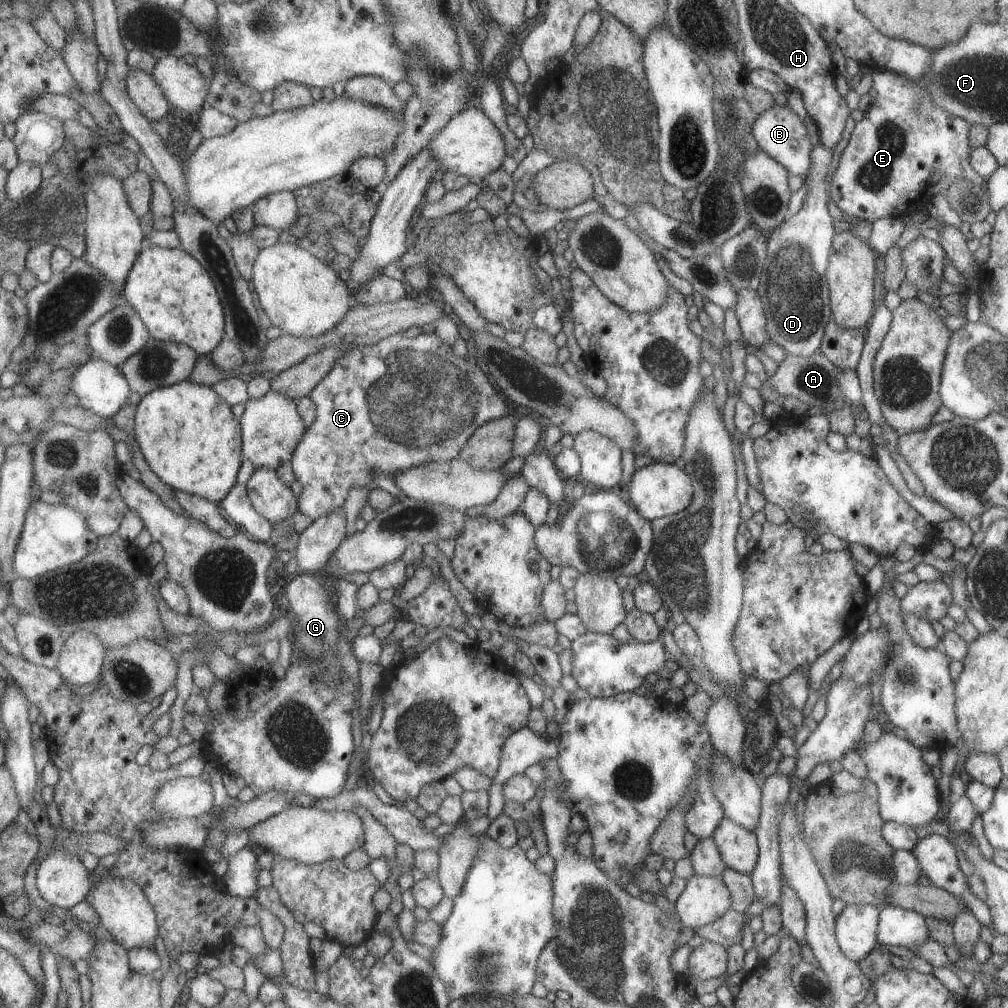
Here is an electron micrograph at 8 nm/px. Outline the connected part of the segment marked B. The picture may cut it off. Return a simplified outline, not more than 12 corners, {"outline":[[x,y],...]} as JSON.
{"outline":[[789,106],[753,122],[759,150],[803,178],[812,145]]}

